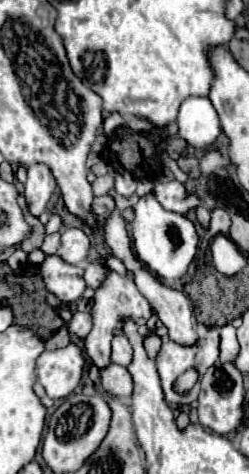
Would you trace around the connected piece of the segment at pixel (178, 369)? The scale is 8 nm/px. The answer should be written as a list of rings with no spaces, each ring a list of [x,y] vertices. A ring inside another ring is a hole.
[[[206,328],[202,330],[198,344],[192,348],[180,346],[172,340],[164,342],[162,348],[158,350],[158,360],[156,360],[156,368],[162,380],[162,390],[164,390],[164,398],[168,404],[176,404],[176,406],[190,406],[196,398],[198,398],[198,390],[200,384],[196,384],[190,392],[186,394],[178,394],[174,390],[174,380],[190,370],[196,368],[198,374],[202,376],[206,372],[208,366],[212,366],[218,360],[218,344],[220,344],[220,336],[218,336],[218,328]]]

